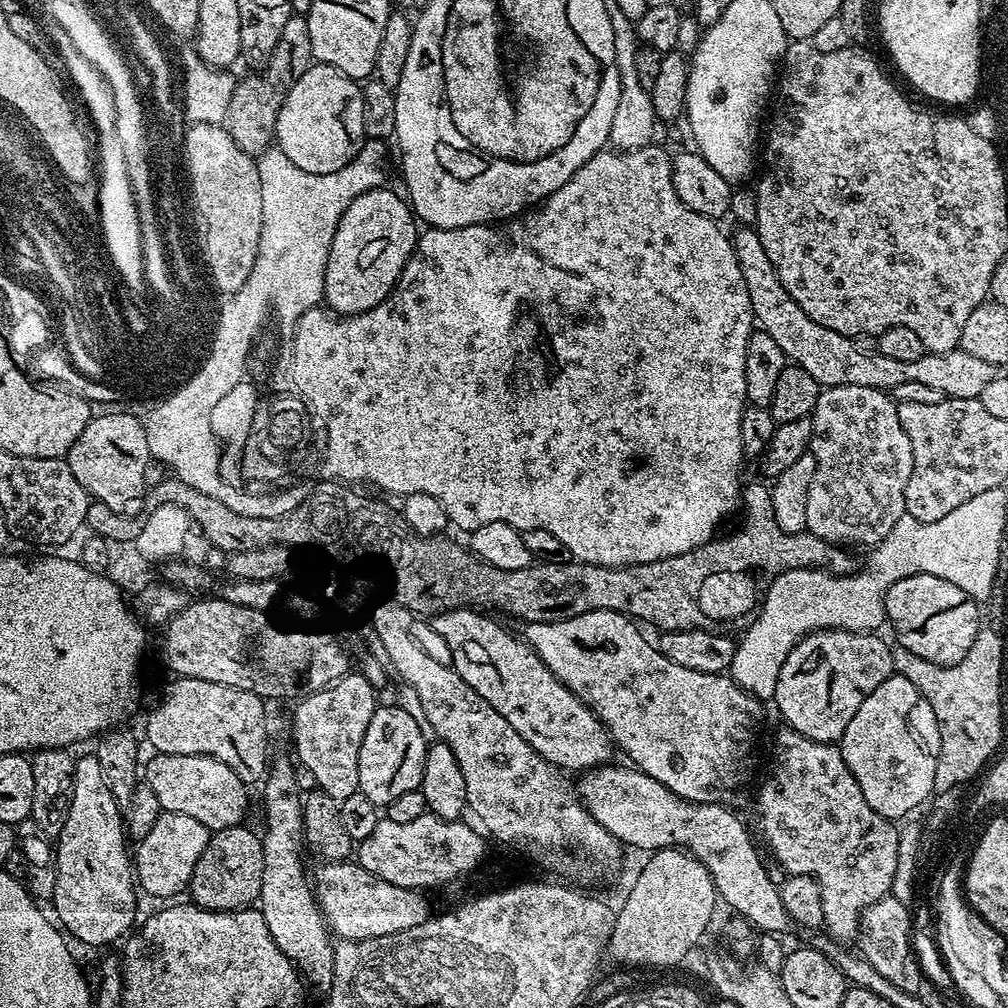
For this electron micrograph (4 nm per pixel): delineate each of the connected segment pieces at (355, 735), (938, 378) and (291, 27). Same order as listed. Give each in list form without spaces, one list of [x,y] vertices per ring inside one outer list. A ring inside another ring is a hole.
[[[359,674],[341,676],[328,688],[309,692],[299,701],[292,716],[292,740],[296,743],[295,759],[314,774],[319,791],[336,801],[350,798],[360,791],[358,782],[358,750],[366,738],[366,726],[378,707],[378,689]]]
[[[755,227],[740,228],[736,233],[733,231],[730,239],[734,254],[742,266],[746,294],[750,294],[750,306],[759,331],[770,334],[770,338],[774,338],[774,342],[782,346],[785,357],[806,370],[806,374],[810,374],[810,378],[817,380],[824,388],[870,386],[891,390],[906,382],[923,382],[925,386],[942,390],[949,401],[976,402],[979,401],[982,386],[994,382],[998,374],[997,365],[973,358],[959,347],[949,352],[925,351],[924,356],[914,362],[886,358],[886,354],[880,351],[862,354],[862,350],[854,350],[851,338],[838,334],[838,330],[830,330],[814,322],[814,318],[810,318],[810,314],[806,314],[806,310],[802,310],[802,306],[798,306],[798,302],[790,298],[786,286],[782,286],[770,258],[766,255],[766,246],[762,246]]]
[[[294,14],[288,19],[286,26],[282,26],[282,38],[278,38],[278,46],[274,46],[274,54],[268,60],[267,65],[257,71],[260,72],[257,76],[241,79],[233,92],[233,101],[230,102],[226,127],[234,138],[234,142],[238,142],[238,146],[243,152],[259,154],[273,143],[276,134],[276,119],[282,110],[282,102],[286,102],[286,94],[290,90],[290,86],[294,86],[294,82],[298,82],[298,78],[302,78],[302,74],[306,74],[306,70],[313,62],[307,15]]]

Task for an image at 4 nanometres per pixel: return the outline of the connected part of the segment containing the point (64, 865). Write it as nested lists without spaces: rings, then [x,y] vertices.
[[[94,754],[80,756],[75,761],[72,795],[64,825],[54,844],[56,881],[50,901],[51,907],[56,907],[55,919],[59,927],[73,941],[112,944],[133,931],[137,923],[138,888],[134,883],[134,860],[124,840],[126,820],[110,794],[110,786],[106,786],[106,778],[102,778],[98,758]]]

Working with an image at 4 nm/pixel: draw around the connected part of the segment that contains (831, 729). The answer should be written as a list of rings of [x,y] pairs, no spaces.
[[[821,628],[805,636],[786,658],[776,679],[774,705],[783,723],[814,742],[836,744],[850,726],[850,718],[858,714],[858,706],[894,675],[892,654],[887,642],[872,632]]]

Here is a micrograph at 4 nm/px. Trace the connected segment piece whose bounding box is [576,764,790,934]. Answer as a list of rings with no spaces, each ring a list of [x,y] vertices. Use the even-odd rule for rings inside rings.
[[[615,764],[601,765],[598,768],[589,769],[581,775],[581,782],[577,783],[577,795],[584,804],[584,808],[591,814],[599,825],[603,826],[604,829],[609,830],[610,834],[614,834],[616,840],[618,840],[623,845],[628,845],[638,848],[640,850],[646,850],[645,852],[654,853],[660,851],[661,848],[678,848],[685,852],[689,852],[691,856],[695,858],[698,862],[702,862],[702,866],[706,866],[706,870],[710,874],[710,878],[714,882],[716,887],[716,895],[721,901],[724,900],[729,904],[730,907],[736,911],[735,915],[741,920],[747,920],[749,924],[752,925],[753,929],[760,934],[784,934],[787,928],[790,928],[790,921],[788,915],[786,914],[786,906],[782,906],[782,894],[780,893],[777,881],[774,879],[772,881],[772,876],[768,873],[768,868],[764,865],[764,860],[760,857],[761,849],[758,847],[756,849],[756,844],[752,841],[752,836],[748,833],[748,828],[731,812],[730,809],[724,808],[723,803],[717,802],[714,804],[691,804],[688,800],[684,800],[678,794],[674,794],[666,786],[662,786],[662,782],[658,782],[654,778],[650,778],[640,769],[632,766],[627,766],[624,768],[622,766],[614,766]]]

